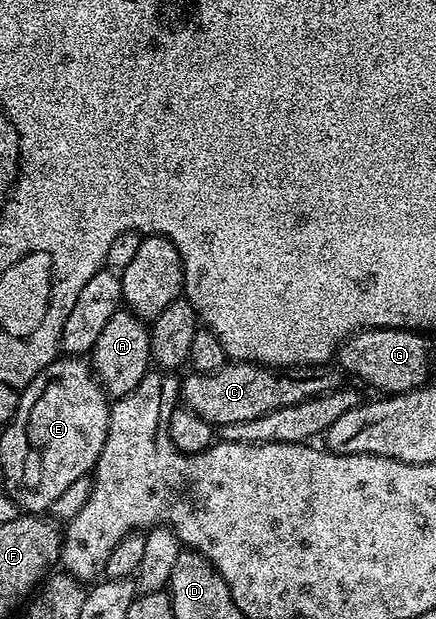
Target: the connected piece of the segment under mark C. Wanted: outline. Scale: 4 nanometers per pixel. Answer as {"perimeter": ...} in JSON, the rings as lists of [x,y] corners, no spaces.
{"perimeter":[[[236,362],[213,370],[211,374],[190,372],[180,382],[180,402],[183,407],[200,416],[211,426],[221,428],[255,420],[282,406],[300,404],[318,394],[335,389],[336,382],[322,366],[283,366],[271,369],[259,366],[257,362]]]}

